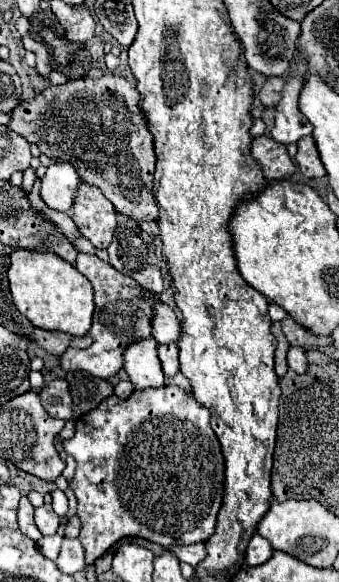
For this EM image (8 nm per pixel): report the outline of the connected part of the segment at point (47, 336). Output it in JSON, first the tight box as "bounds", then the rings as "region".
{"bounds":[33,329,93,357],"region":[[[35,329],[33,333],[33,341],[45,349],[47,353],[51,355],[57,355],[61,357],[63,351],[67,347],[77,347],[77,349],[85,349],[85,347],[91,347],[93,339],[91,335],[85,335],[85,337],[73,337],[69,333],[59,333],[59,331],[43,331],[43,329]]]}

